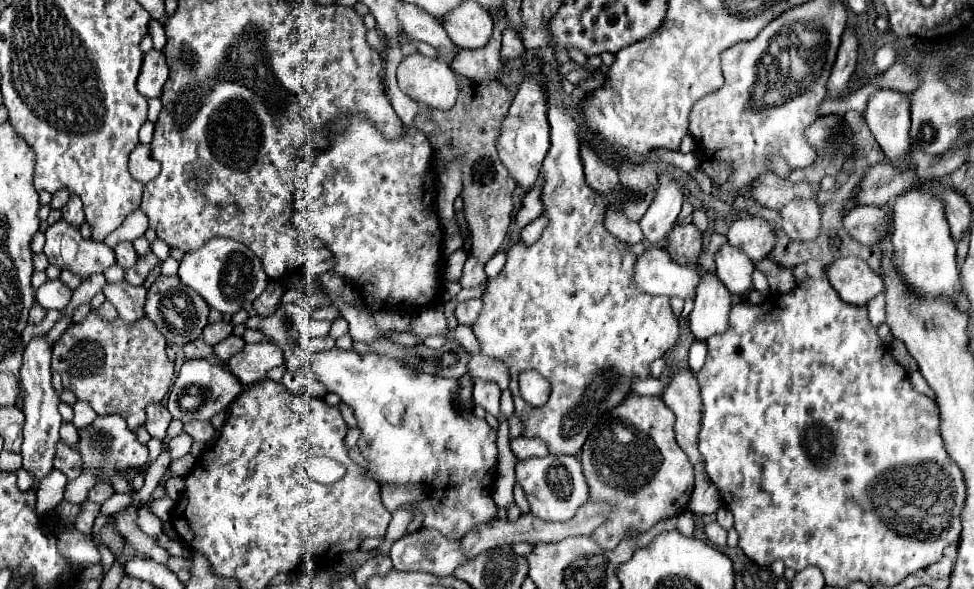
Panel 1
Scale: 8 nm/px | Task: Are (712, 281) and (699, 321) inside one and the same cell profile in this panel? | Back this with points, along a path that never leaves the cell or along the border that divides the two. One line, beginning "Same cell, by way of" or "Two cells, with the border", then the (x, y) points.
Same cell, by way of (704, 316)

